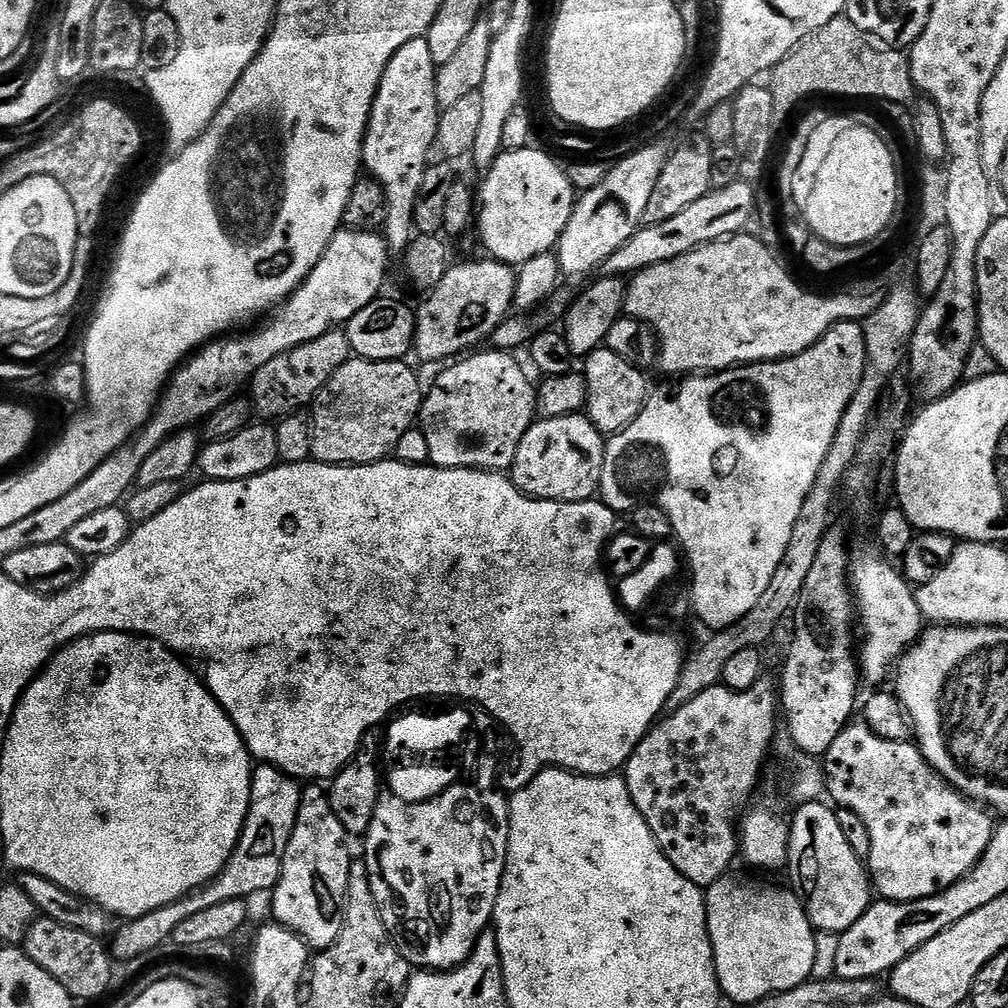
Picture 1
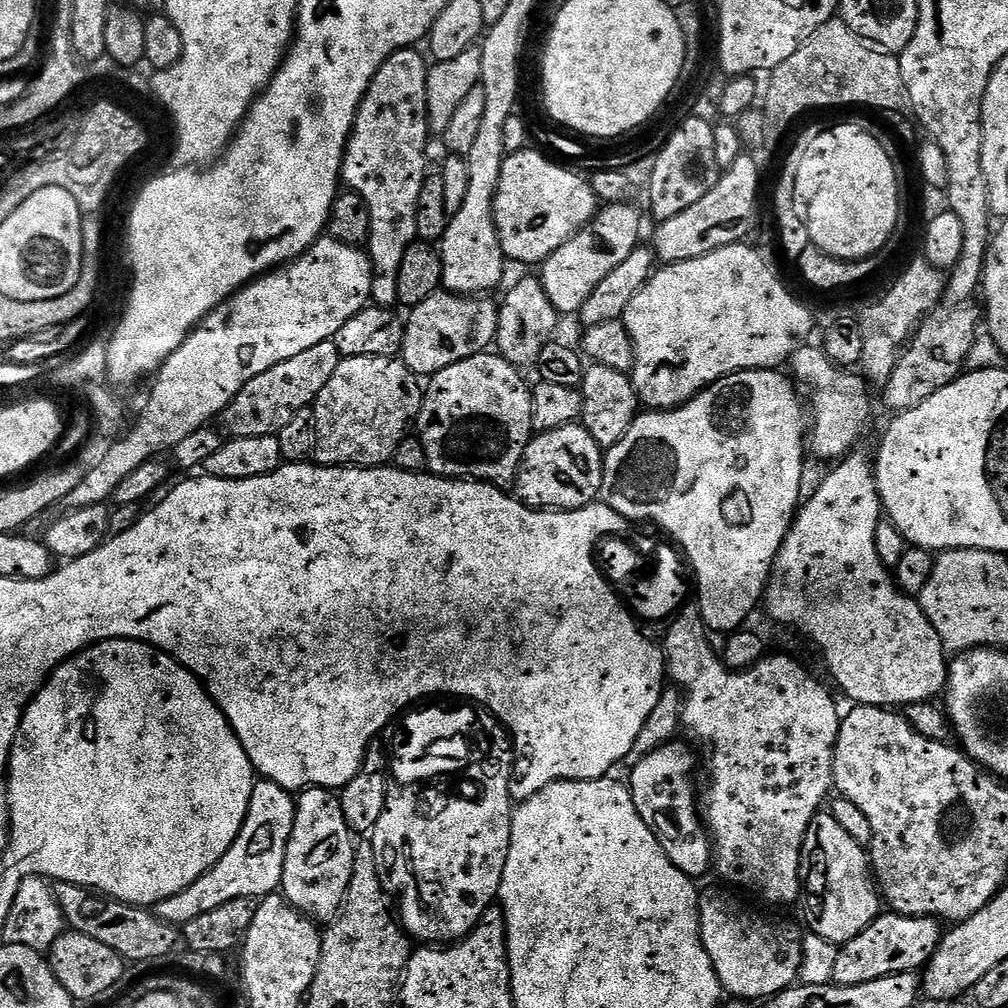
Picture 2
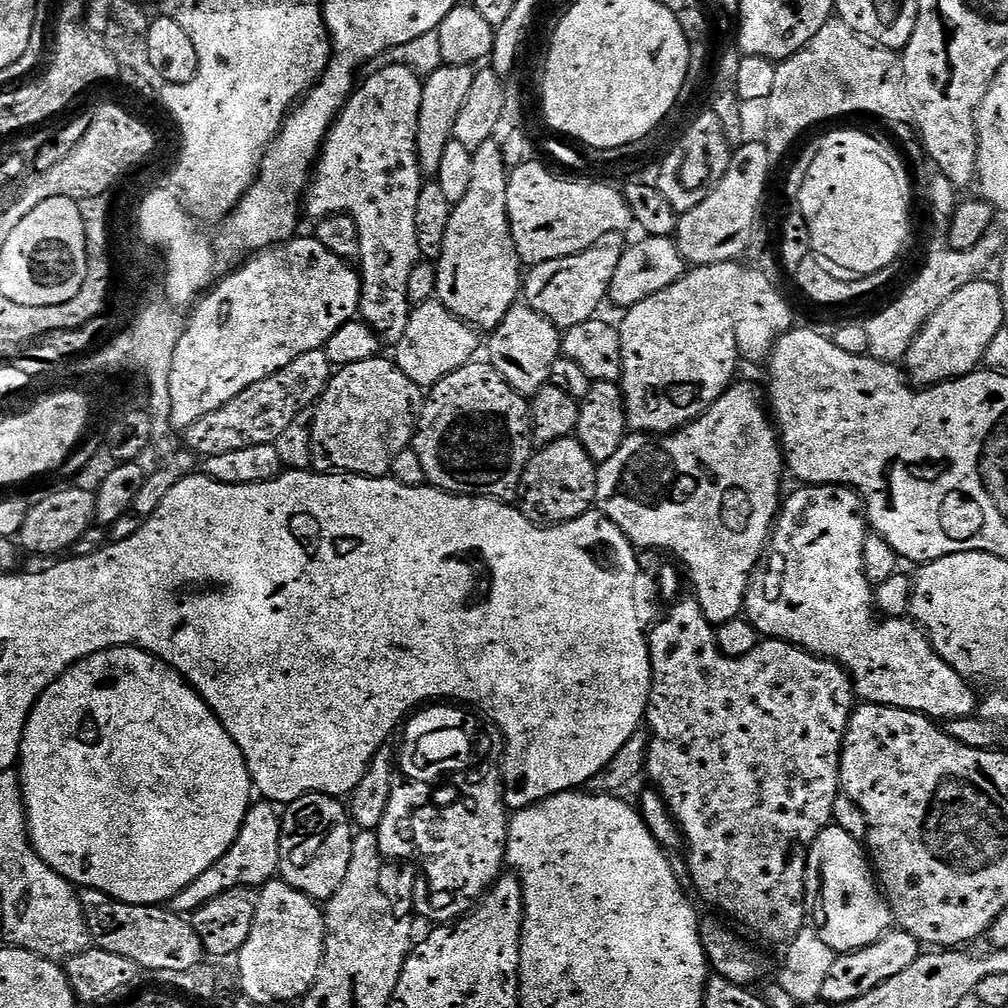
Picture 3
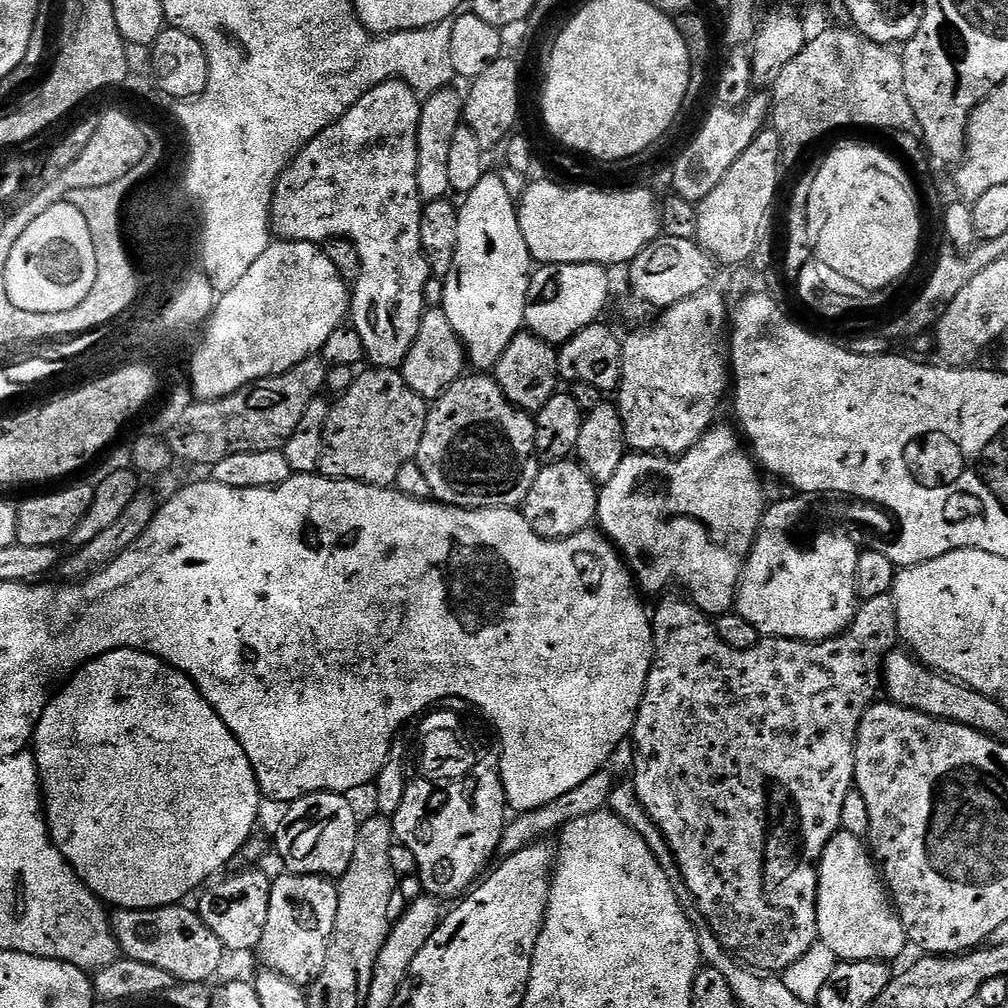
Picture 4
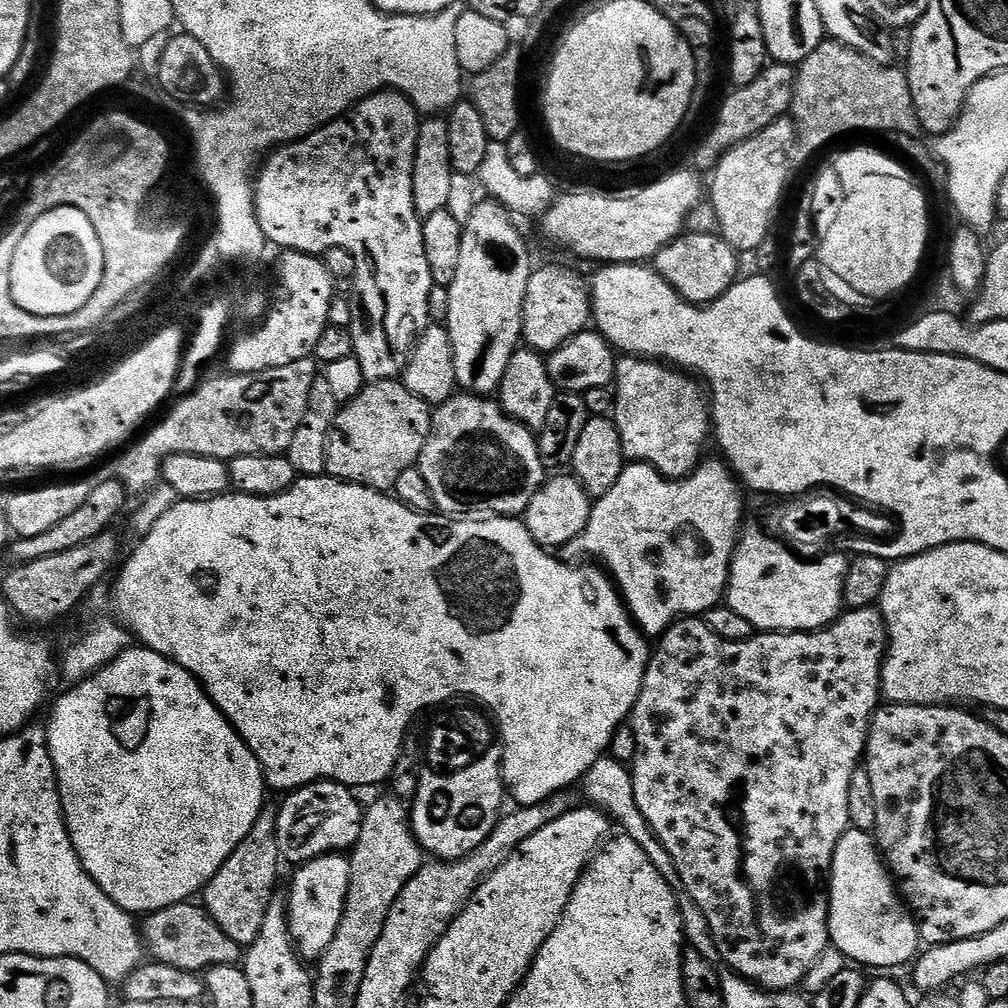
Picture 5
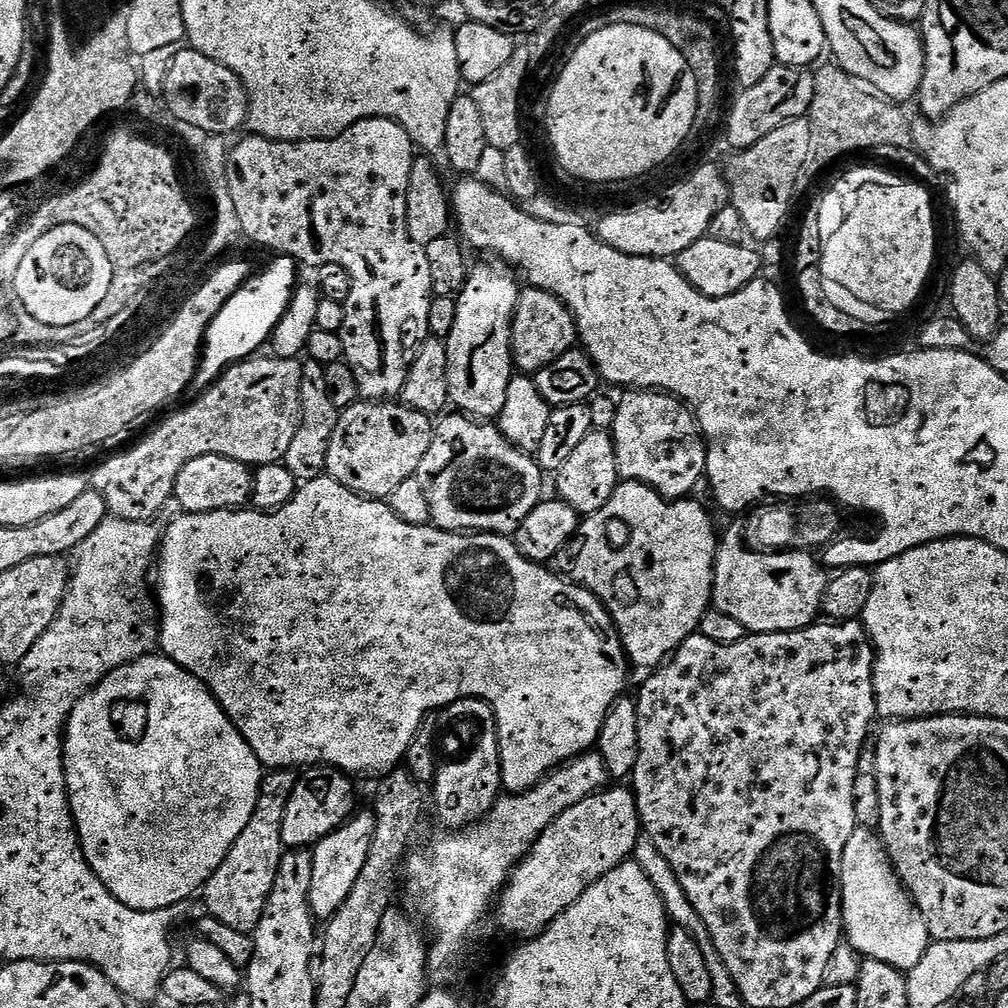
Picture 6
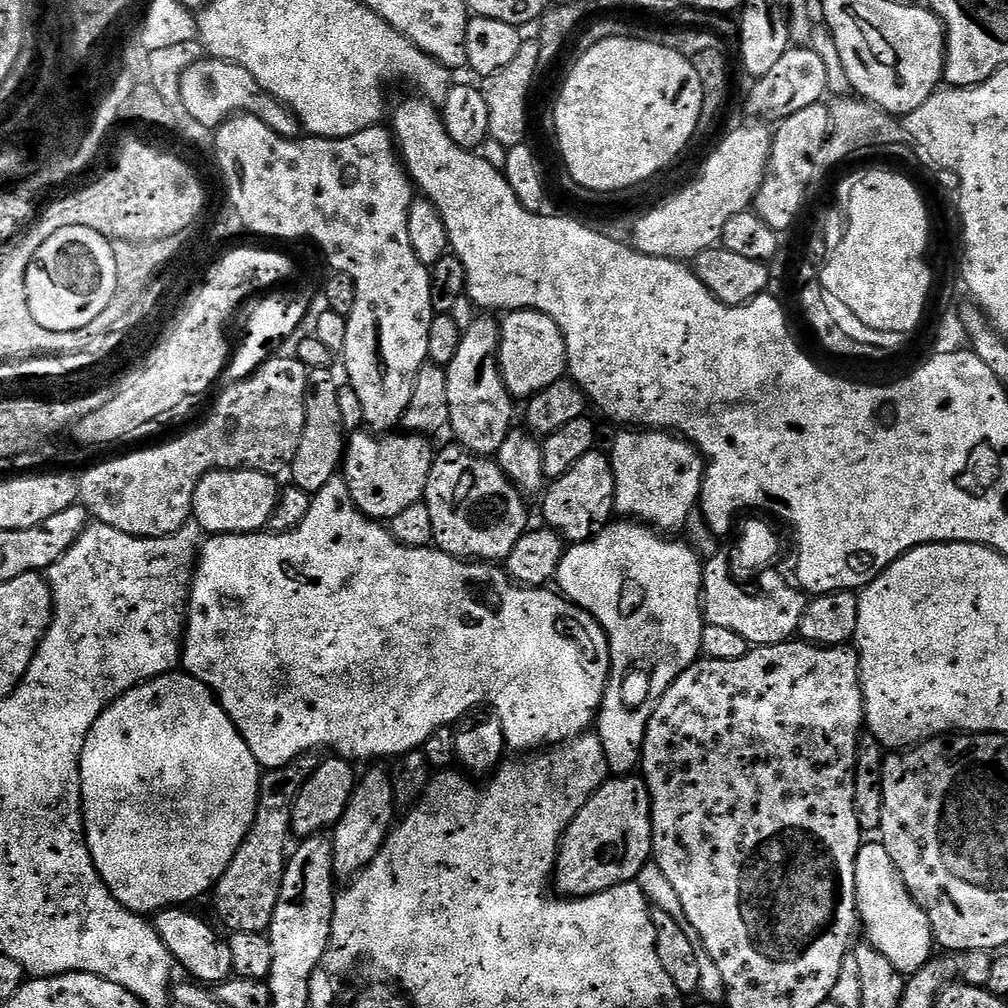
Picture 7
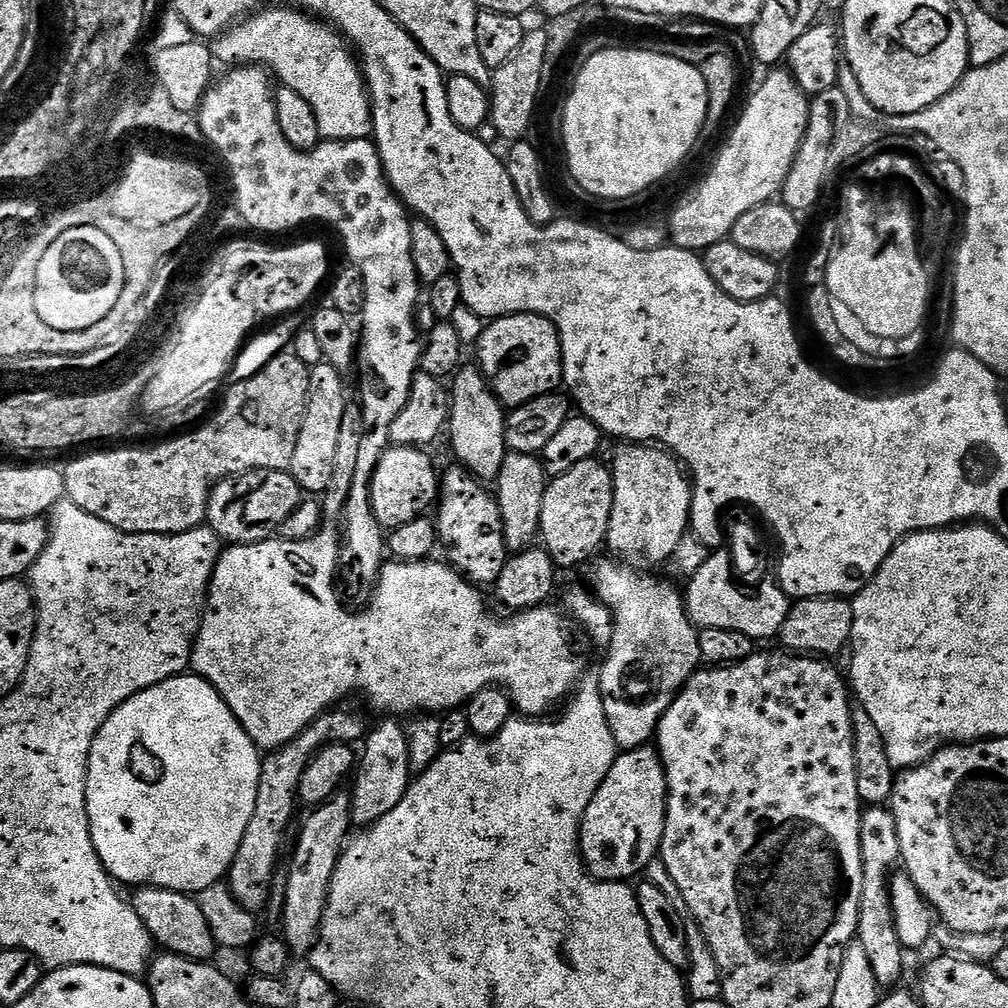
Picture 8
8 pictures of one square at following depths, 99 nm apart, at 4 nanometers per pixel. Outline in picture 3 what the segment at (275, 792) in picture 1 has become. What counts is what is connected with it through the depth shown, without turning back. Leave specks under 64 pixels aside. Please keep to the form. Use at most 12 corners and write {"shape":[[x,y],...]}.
{"shape":[[249,808],[238,838],[186,890],[173,912],[191,914],[231,888],[259,889],[280,866],[281,813]]}

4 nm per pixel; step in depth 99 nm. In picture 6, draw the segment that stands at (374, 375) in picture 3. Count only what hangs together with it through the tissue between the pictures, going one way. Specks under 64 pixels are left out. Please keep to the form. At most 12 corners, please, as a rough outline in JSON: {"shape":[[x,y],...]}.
{"shape":[[403,402],[340,412],[326,475],[387,498],[416,474],[433,427]]}

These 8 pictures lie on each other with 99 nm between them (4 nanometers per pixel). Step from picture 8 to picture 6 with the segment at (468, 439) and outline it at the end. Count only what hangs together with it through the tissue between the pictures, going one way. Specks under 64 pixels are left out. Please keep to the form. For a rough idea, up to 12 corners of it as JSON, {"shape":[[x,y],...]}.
{"shape":[[471,269],[446,339],[448,399],[484,422],[514,375],[517,273]]}

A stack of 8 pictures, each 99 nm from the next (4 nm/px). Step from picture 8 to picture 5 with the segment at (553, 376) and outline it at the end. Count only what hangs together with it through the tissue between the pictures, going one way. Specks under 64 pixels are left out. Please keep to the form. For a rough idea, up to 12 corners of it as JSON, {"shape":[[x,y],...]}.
{"shape":[[568,268],[532,273],[527,347],[551,354],[592,320],[589,285]]}

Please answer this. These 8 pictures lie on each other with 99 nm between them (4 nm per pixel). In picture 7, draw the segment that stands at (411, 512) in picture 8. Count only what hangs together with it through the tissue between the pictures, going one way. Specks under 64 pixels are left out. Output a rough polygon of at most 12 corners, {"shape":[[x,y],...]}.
{"shape":[[420,434],[349,435],[360,512],[390,522],[423,501],[436,452]]}

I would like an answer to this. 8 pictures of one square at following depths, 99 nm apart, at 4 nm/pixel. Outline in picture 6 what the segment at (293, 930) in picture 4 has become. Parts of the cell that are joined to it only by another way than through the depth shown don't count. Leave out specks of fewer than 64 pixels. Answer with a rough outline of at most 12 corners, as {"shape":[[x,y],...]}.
{"shape":[[375,811],[311,849],[310,906],[327,922],[350,898],[374,838]]}

